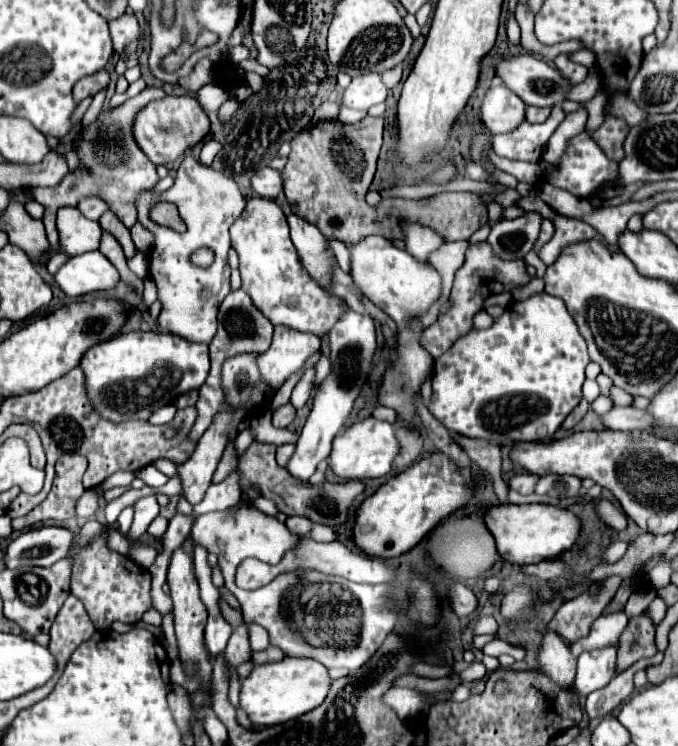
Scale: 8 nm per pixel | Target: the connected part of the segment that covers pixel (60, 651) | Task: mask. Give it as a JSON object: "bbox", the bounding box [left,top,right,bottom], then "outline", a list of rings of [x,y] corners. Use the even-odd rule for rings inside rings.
{"bbox":[49,594,97,666],"outline":[[[69,594],[51,626],[49,648],[57,654],[57,660],[61,660],[61,664],[65,666],[73,650],[87,642],[95,634],[95,630],[97,628],[89,618],[83,602]]]}

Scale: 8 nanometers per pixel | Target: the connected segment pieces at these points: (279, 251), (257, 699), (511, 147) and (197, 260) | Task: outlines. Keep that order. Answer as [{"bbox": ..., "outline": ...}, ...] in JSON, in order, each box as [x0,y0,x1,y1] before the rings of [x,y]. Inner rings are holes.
[{"bbox":[231,196,341,336],"outline":[[[257,196],[249,198],[243,214],[231,226],[231,242],[239,254],[243,290],[253,298],[253,302],[257,302],[257,306],[261,306],[273,324],[285,324],[317,336],[325,336],[329,332],[329,326],[333,326],[333,322],[337,322],[337,314],[341,314],[341,306],[301,274],[287,218],[275,202]]]},{"bbox":[239,656,331,726],"outline":[[[287,656],[281,662],[253,666],[253,672],[241,682],[239,708],[249,716],[255,726],[281,724],[317,708],[325,700],[329,684],[331,678],[323,664],[309,658]]]},{"bbox":[493,106,565,162],"outline":[[[555,106],[551,116],[543,124],[529,124],[523,122],[519,128],[507,134],[493,136],[493,148],[495,154],[501,154],[505,158],[513,160],[529,160],[539,162],[543,154],[543,146],[551,138],[551,134],[557,130],[557,126],[565,120],[565,112],[561,106]]]},{"bbox":[191,248,213,268],"outline":[[[199,248],[199,250],[195,250],[193,254],[191,254],[191,262],[195,264],[195,266],[199,266],[199,268],[207,268],[207,266],[211,266],[213,264],[213,250],[209,250],[209,248]]]}]

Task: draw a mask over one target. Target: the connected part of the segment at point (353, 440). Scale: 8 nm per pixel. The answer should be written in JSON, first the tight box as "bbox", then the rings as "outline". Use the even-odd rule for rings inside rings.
{"bbox":[329,418,401,480],"outline":[[[365,418],[363,422],[357,422],[357,424],[345,428],[333,440],[329,464],[331,464],[333,472],[341,478],[349,478],[349,480],[381,478],[393,470],[393,462],[399,456],[399,452],[401,452],[401,444],[395,436],[393,424],[377,420],[377,418]]]}

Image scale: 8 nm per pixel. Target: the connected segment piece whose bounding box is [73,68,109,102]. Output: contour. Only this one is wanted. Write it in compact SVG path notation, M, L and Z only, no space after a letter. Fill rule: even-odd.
M107 68L97 70L97 72L93 72L93 74L85 76L85 78L81 78L81 80L75 84L73 96L81 102L83 98L97 94L97 92L99 92L101 88L105 88L107 84L109 84L109 72L107 72Z

